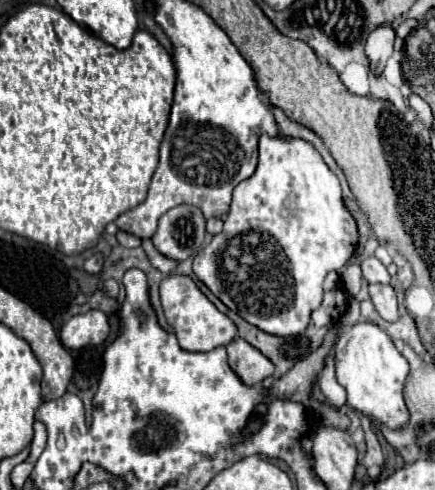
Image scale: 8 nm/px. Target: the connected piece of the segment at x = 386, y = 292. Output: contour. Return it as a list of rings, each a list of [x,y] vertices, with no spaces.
[[[382,283],[368,285],[368,293],[382,319],[398,321],[398,301],[396,301],[396,293],[390,285],[382,285]]]

